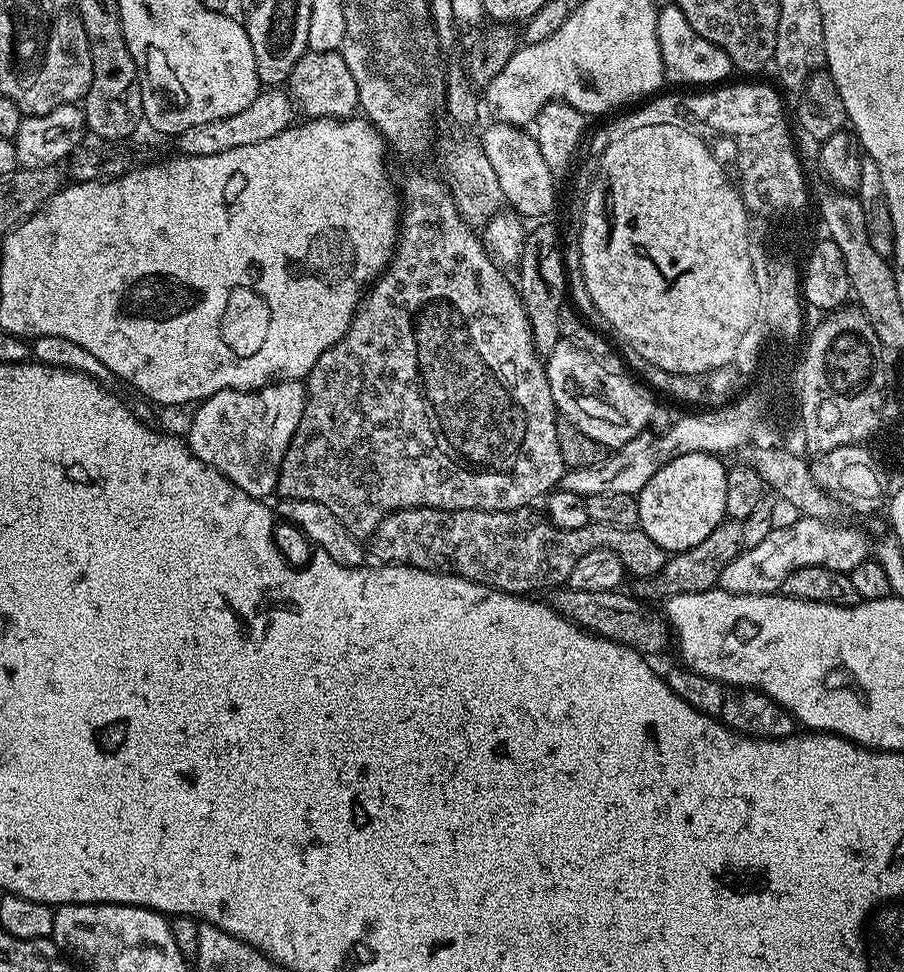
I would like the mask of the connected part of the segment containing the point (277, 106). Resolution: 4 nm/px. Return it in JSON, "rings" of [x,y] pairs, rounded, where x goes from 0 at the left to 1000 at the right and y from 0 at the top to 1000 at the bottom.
{"rings":[[[290,93],[283,98],[281,105],[272,109],[272,113],[254,117],[254,121],[237,121],[237,126],[223,126],[223,130],[210,130],[210,134],[206,134],[197,142],[198,155],[206,160],[227,160],[246,158],[246,154],[259,154],[259,150],[294,146],[294,142],[303,142],[303,138],[316,134],[324,127],[323,111],[325,115],[325,104],[317,94]]]}

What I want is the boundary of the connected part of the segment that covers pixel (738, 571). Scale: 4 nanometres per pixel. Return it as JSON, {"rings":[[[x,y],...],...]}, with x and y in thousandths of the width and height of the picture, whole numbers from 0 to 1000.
{"rings":[[[890,531],[878,541],[855,543],[838,562],[823,564],[799,586],[794,603],[808,611],[834,611],[835,613],[853,613],[863,609],[869,591],[878,586],[887,586],[887,582],[912,582],[914,586],[927,586],[939,591],[962,572],[962,556],[942,543],[933,543],[926,537],[902,535]]]}

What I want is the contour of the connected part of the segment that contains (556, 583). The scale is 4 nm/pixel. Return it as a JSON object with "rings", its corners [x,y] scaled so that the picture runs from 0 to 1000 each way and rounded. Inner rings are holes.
{"rings":[[[446,523],[423,533],[409,553],[409,568],[426,580],[448,580],[462,586],[485,588],[488,593],[510,593],[567,611],[597,611],[593,609],[601,605],[614,607],[627,602],[631,586],[635,586],[639,574],[653,570],[653,566],[675,566],[684,570],[691,590],[699,595],[728,591],[739,577],[740,569],[706,541],[686,543],[681,539],[653,537],[639,545],[622,545],[596,526],[588,526],[593,525],[494,527],[483,523]]]}

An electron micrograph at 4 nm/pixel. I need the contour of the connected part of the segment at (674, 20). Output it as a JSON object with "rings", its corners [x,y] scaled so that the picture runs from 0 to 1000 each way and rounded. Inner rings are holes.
{"rings":[[[746,2],[731,7],[726,13],[726,34],[728,35],[728,51],[732,56],[732,68],[735,69],[735,81],[743,88],[796,88],[811,77],[812,71],[808,60],[798,49],[790,47],[790,43],[781,43],[763,23],[759,23],[759,14]]]}

